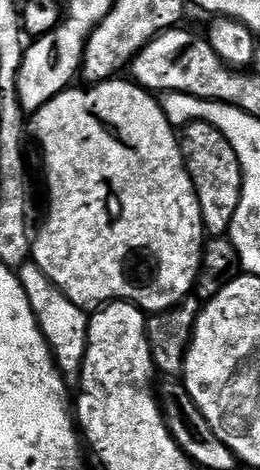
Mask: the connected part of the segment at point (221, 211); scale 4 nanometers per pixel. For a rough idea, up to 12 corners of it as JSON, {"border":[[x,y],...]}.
{"border":[[208,122],[180,133],[182,158],[210,237],[227,236],[242,171]]}

